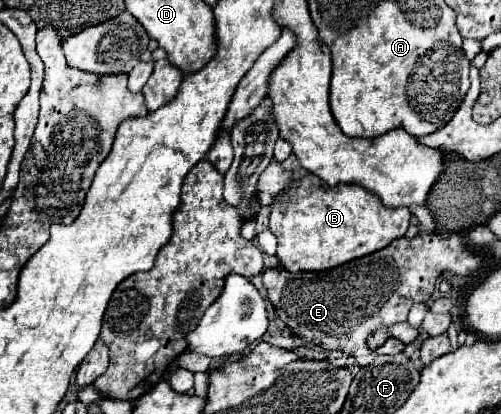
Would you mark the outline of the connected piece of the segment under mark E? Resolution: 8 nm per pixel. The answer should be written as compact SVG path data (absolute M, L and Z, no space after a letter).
M423 232L415 240L421 242L421 246L411 246L413 240L397 238L383 250L327 272L289 272L285 268L271 268L261 274L263 286L277 316L291 334L325 350L343 350L345 354L351 354L359 366L367 366L381 354L399 354L405 348L399 340L389 338L383 346L371 350L367 338L375 330L405 322L415 302L429 300L435 280L443 272L467 276L477 270L485 258L483 252L469 250L461 234L441 238L439 234Z

